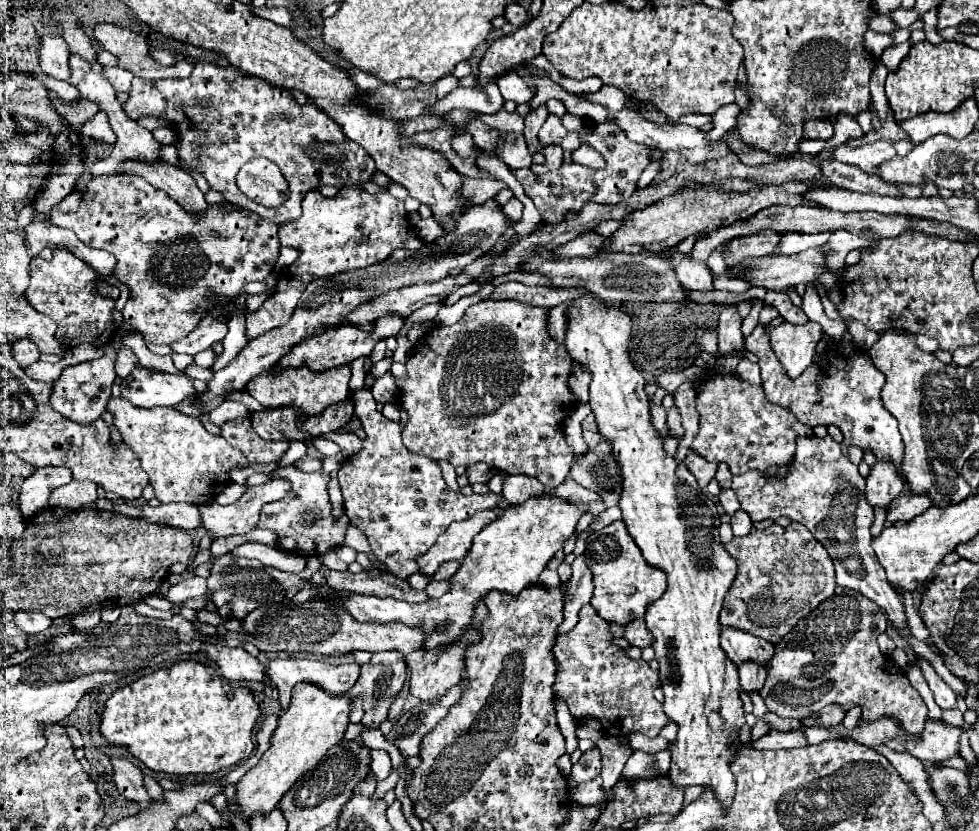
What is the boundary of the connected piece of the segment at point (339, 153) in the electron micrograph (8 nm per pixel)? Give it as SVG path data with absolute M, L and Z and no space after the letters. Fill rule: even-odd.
M197 61L189 77L171 77L149 81L135 77L129 91L129 99L123 103L129 117L139 119L143 115L167 117L171 129L177 133L177 151L183 169L201 173L209 187L219 191L229 203L251 207L263 219L277 225L295 221L301 217L301 201L307 191L321 185L333 185L337 189L347 185L359 185L371 181L377 167L365 149L349 139L341 127L325 115L315 103L299 105L293 95L281 87L265 83L265 79L245 75L237 67L217 67L205 61ZM201 69L209 69L203 75ZM253 157L267 157L281 169L289 183L289 201L281 207L267 209L241 197L235 175Z

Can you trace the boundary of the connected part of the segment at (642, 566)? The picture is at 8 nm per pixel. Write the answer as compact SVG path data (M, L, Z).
M615 521L601 531L593 531L587 539L585 557L595 583L591 605L605 621L627 625L635 619L643 619L647 607L665 593L665 575L645 563L641 549L627 533L623 521Z

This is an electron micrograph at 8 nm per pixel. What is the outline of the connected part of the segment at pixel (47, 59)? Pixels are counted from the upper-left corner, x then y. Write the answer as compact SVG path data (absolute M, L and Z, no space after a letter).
M49 35L43 39L43 43L39 47L39 63L41 63L41 71L45 75L59 79L59 81L69 81L69 77L71 77L69 57L71 57L69 47L61 37Z

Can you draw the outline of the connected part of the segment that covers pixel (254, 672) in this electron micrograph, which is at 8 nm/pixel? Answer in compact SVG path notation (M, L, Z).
M205 647L209 659L213 659L221 675L231 683L241 681L263 681L263 665L251 657L243 647Z

